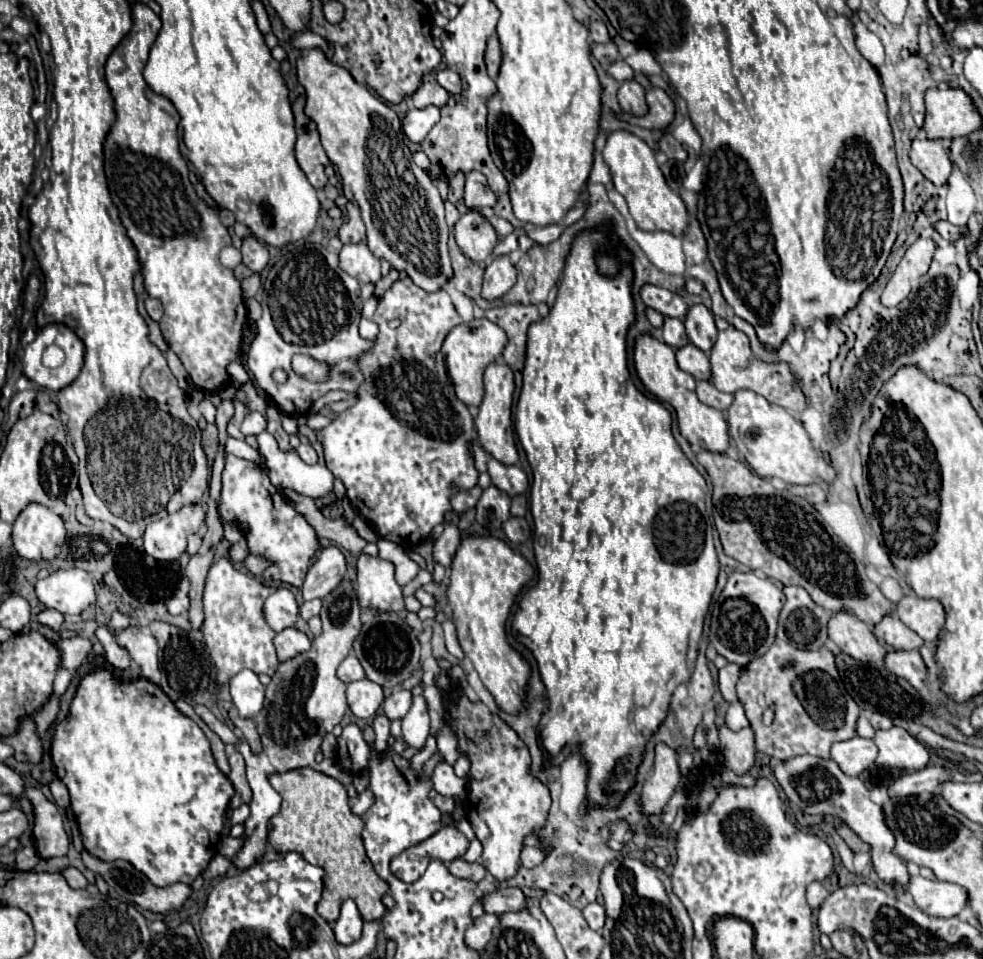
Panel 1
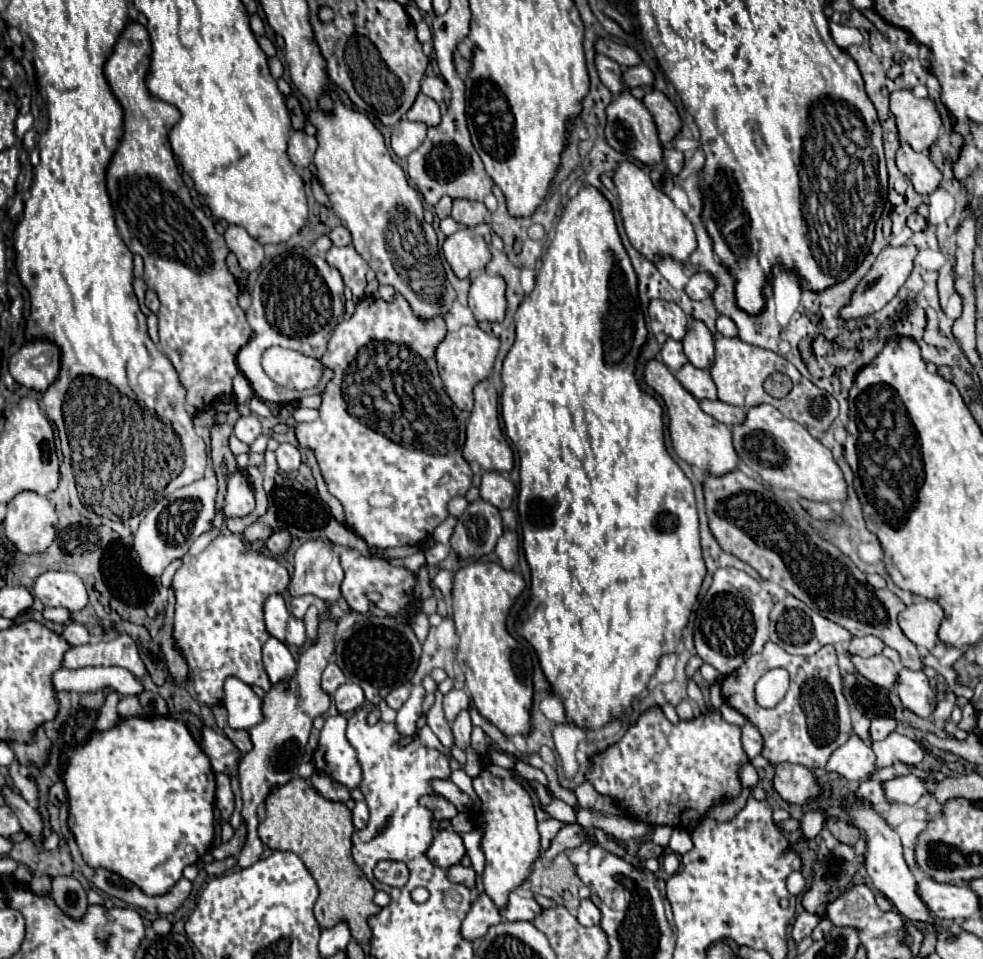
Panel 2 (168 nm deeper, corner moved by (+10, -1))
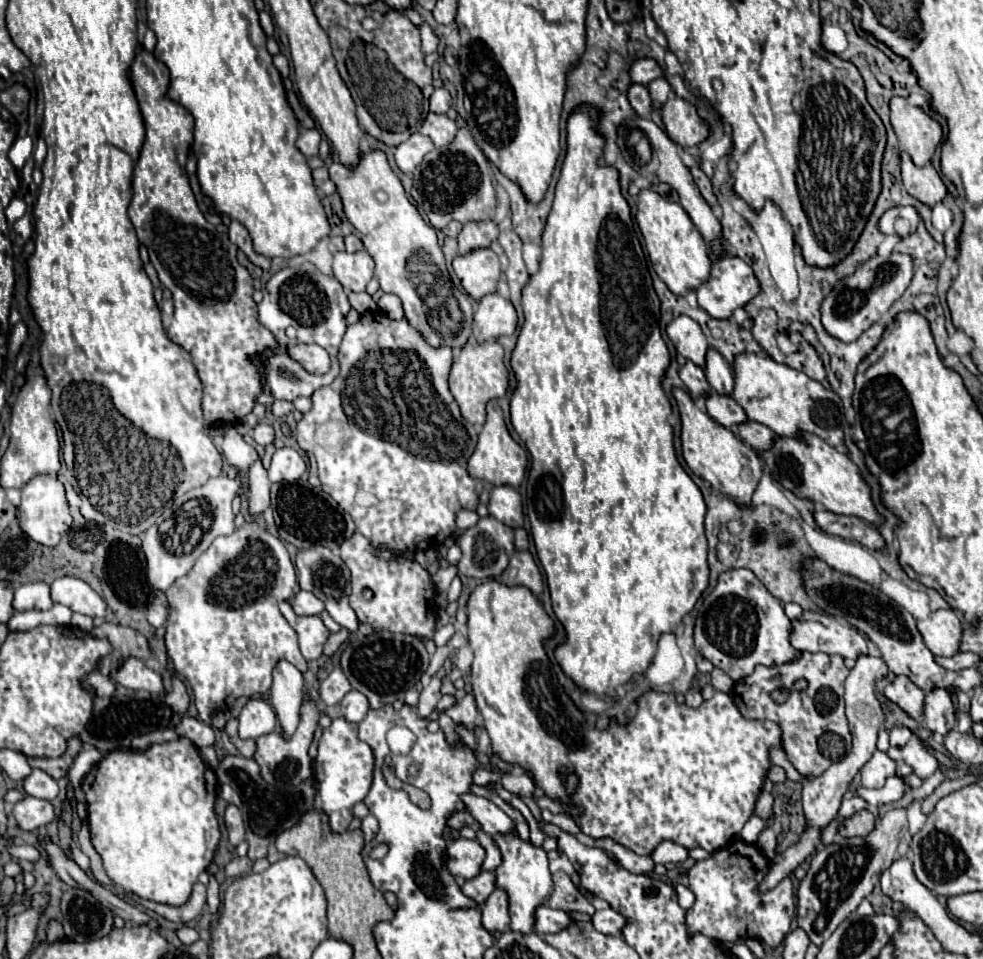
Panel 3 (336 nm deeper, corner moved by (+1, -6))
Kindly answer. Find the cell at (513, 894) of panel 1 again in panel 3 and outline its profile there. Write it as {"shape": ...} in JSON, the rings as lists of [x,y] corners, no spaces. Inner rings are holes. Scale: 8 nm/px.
{"shape":[[[540,906],[536,910],[536,932],[538,934],[560,932],[562,928],[566,928],[566,924],[572,924],[572,922],[574,920],[564,910],[554,910],[550,906]]]}

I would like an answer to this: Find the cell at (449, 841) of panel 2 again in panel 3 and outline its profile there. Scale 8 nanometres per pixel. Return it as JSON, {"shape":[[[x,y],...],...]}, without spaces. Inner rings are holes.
{"shape":[[[458,838],[452,842],[452,846],[448,846],[448,870],[456,878],[470,880],[478,876],[484,856],[486,852],[478,844],[478,840]]]}

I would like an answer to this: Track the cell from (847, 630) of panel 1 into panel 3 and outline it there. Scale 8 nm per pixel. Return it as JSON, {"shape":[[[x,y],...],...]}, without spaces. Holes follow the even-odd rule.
{"shape":[[[896,676],[896,680],[890,686],[886,686],[884,696],[894,704],[898,704],[914,720],[922,720],[924,692],[914,682],[910,682],[910,678]]]}

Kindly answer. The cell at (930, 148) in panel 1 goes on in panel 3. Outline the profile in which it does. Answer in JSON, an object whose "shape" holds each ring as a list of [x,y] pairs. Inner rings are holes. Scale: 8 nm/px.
{"shape":[[[902,154],[902,182],[908,194],[930,208],[946,196],[946,186],[942,184],[938,172],[932,166],[914,166],[908,154]]]}

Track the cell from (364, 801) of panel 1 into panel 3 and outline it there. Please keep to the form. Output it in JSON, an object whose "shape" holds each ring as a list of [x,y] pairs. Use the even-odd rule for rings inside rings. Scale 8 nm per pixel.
{"shape":[[[368,814],[368,816],[362,820],[362,832],[364,832],[364,840],[366,840],[366,842],[372,842],[372,840],[374,840],[374,836],[376,836],[376,832],[378,832],[378,820],[376,820],[372,814]]]}

